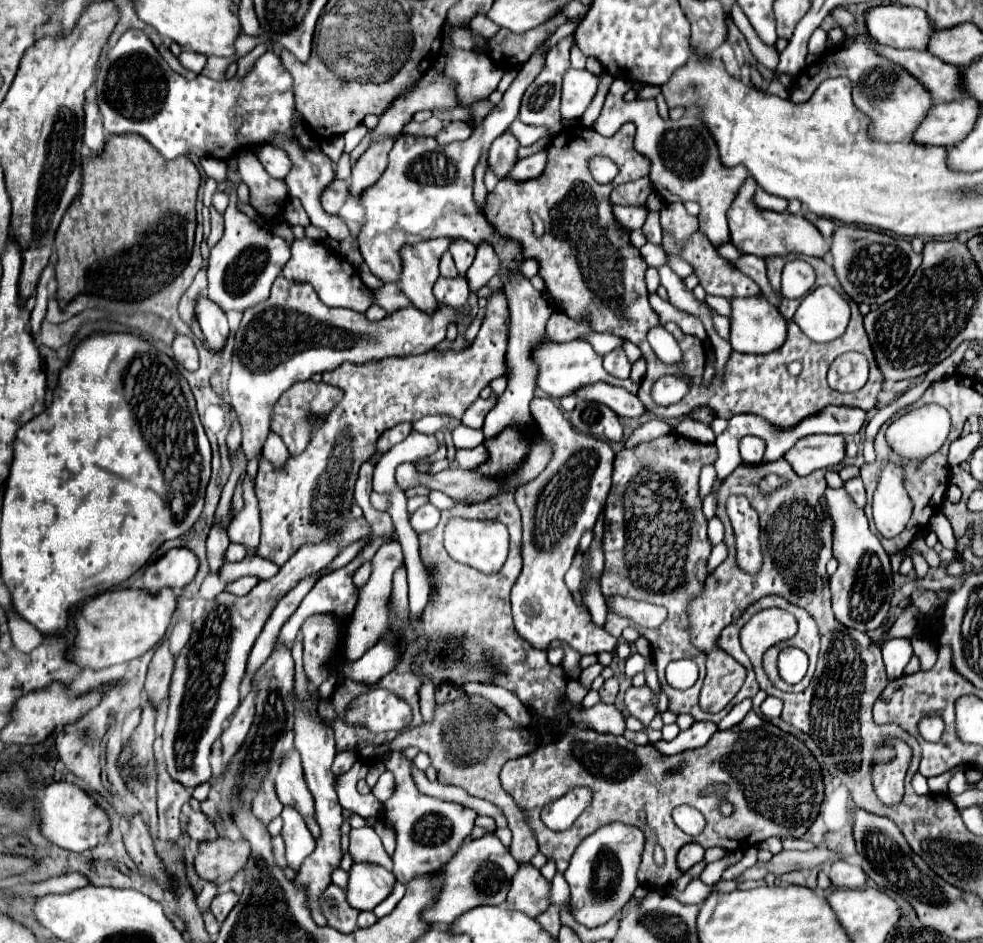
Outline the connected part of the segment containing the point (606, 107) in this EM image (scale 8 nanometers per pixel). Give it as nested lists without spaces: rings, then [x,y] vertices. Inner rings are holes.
[[[615,80],[613,84],[611,84],[611,88],[609,88],[609,94],[607,94],[607,98],[605,98],[605,104],[603,104],[603,110],[601,110],[601,116],[597,118],[597,122],[593,124],[593,128],[599,132],[599,134],[603,134],[603,136],[613,136],[615,132],[617,132],[617,128],[623,124],[623,122],[633,122],[635,126],[637,126],[637,136],[635,136],[635,148],[643,154],[643,156],[647,156],[649,160],[651,160],[651,174],[649,174],[649,178],[651,178],[651,182],[653,182],[653,188],[661,194],[661,190],[665,190],[665,192],[669,192],[671,196],[675,196],[677,200],[693,200],[693,202],[697,202],[699,206],[701,206],[701,212],[699,212],[699,230],[701,230],[701,234],[705,234],[705,238],[709,238],[709,242],[715,246],[715,248],[719,248],[719,246],[723,246],[723,244],[729,244],[729,228],[727,228],[727,218],[725,218],[725,212],[727,212],[727,208],[731,206],[731,202],[733,202],[733,198],[735,198],[735,192],[739,190],[739,186],[743,184],[743,180],[747,178],[747,170],[743,168],[743,166],[733,166],[733,170],[729,170],[727,166],[721,166],[721,158],[719,158],[719,154],[717,154],[717,144],[713,142],[713,138],[711,138],[711,134],[709,134],[709,128],[701,122],[701,118],[699,116],[683,116],[681,120],[663,120],[659,114],[657,114],[657,102],[655,102],[655,98],[649,98],[649,100],[633,100],[631,102],[624,100],[625,92],[622,92],[622,83],[630,83],[624,82],[626,80]]]

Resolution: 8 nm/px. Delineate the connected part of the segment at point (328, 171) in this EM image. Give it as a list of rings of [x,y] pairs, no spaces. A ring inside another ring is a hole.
[[[279,136],[279,138],[275,140],[275,146],[281,146],[281,148],[293,158],[293,170],[291,170],[291,172],[287,174],[287,178],[285,178],[287,194],[301,200],[305,212],[307,212],[309,218],[311,218],[311,224],[323,228],[323,230],[329,234],[329,238],[333,238],[333,240],[339,240],[339,242],[341,242],[341,240],[351,240],[351,232],[349,232],[347,224],[343,222],[343,218],[327,214],[327,212],[323,210],[323,206],[321,206],[321,194],[323,194],[325,186],[333,180],[333,162],[329,160],[329,156],[325,156],[323,152],[309,152],[309,150],[303,150],[303,148],[297,144],[297,140],[295,140],[295,142],[289,142],[289,138],[285,138],[285,136]]]

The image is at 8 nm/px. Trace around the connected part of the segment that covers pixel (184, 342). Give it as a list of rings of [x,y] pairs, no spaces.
[[[177,336],[177,340],[173,342],[171,350],[173,350],[173,360],[175,360],[177,364],[185,366],[185,368],[191,370],[191,372],[199,368],[197,348],[195,348],[195,344],[193,344],[189,338],[185,338],[185,336]]]

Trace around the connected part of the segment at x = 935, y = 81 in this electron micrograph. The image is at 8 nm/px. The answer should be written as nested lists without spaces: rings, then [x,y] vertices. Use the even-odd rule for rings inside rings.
[[[875,46],[875,50],[919,78],[919,82],[933,94],[935,104],[967,96],[957,82],[957,70],[961,68],[941,62],[941,58],[929,54],[927,50],[897,50],[891,46]]]

